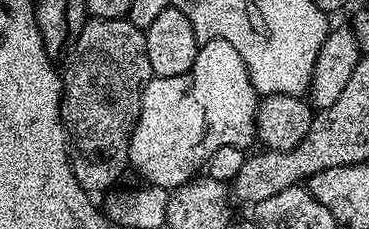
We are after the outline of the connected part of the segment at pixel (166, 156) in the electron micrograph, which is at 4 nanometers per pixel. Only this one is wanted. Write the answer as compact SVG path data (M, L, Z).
M206 39L198 46L191 70L175 77L153 77L141 94L141 112L129 138L128 166L142 175L146 184L175 188L194 178L206 161L223 145L249 149L257 139L257 104L259 96L251 85L243 57L235 53L235 45L222 39Z

